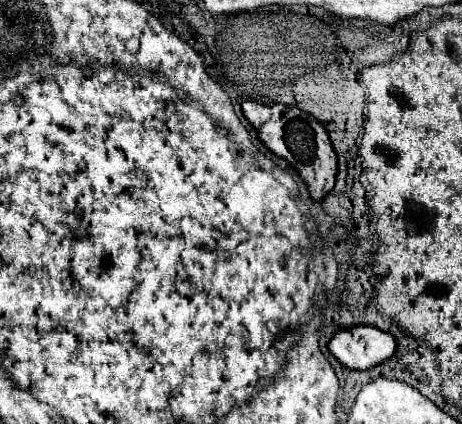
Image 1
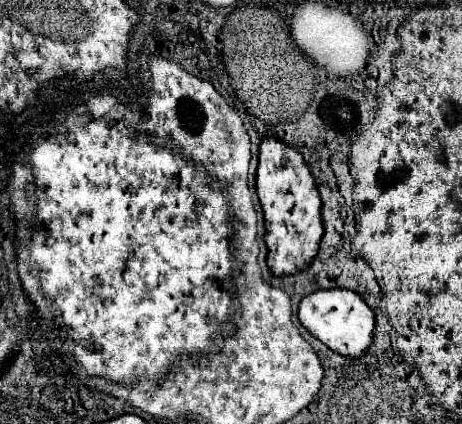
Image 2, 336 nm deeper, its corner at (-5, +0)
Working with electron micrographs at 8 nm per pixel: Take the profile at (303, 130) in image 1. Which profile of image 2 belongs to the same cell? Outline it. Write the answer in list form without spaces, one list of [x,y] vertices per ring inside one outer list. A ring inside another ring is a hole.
[[[266,138],[260,146],[256,192],[266,218],[264,240],[268,246],[266,262],[270,272],[274,276],[286,276],[306,270],[318,252],[324,226],[320,218],[322,202],[302,154],[276,138]]]

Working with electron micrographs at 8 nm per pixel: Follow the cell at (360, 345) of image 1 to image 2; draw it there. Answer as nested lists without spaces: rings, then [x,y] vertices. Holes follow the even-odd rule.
[[[330,288],[330,290],[318,290],[314,294],[308,294],[300,302],[298,310],[300,324],[322,344],[326,344],[330,350],[358,358],[366,352],[366,346],[372,344],[372,332],[374,332],[374,312],[364,302],[364,298],[346,288]]]

